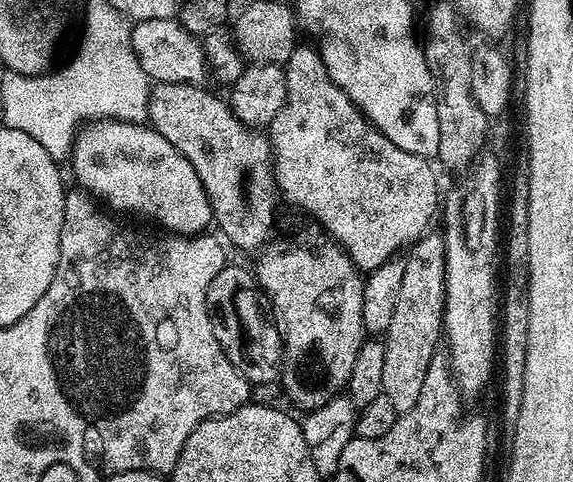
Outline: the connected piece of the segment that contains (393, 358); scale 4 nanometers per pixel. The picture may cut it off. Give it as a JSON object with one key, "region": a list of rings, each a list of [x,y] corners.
{"region":[[[426,233],[422,235],[416,243],[408,248],[407,254],[404,256],[405,268],[403,269],[403,282],[399,288],[399,302],[395,304],[395,314],[391,316],[391,325],[383,336],[385,356],[383,357],[383,389],[381,394],[391,400],[391,405],[395,405],[398,413],[411,410],[415,405],[415,401],[419,401],[419,392],[423,389],[423,377],[427,377],[427,365],[431,365],[431,357],[438,354],[437,342],[440,344],[443,339],[443,324],[445,322],[445,237],[441,233],[433,234]]]}

